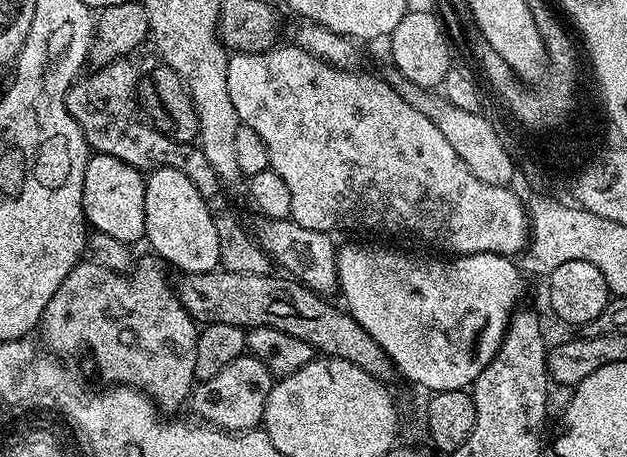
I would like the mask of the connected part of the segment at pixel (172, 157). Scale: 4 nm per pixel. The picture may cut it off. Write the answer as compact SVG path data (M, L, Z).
M129 59L117 60L97 69L100 75L111 75L111 95L103 95L103 99L99 99L99 103L103 103L103 107L107 107L107 103L111 103L111 107L119 107L119 103L123 103L123 107L127 107L127 131L123 131L123 135L119 135L119 139L127 139L127 147L123 147L123 151L127 151L127 155L119 155L117 159L142 171L152 171L158 167L177 168L179 172L188 175L205 200L211 202L213 197L219 194L221 181L212 169L212 165L206 160L202 148L193 143L180 143L171 135L168 135L166 139L161 139L159 134L155 135L149 129L139 127L136 109L136 91L139 87L139 80L137 81L137 71L131 61Z

